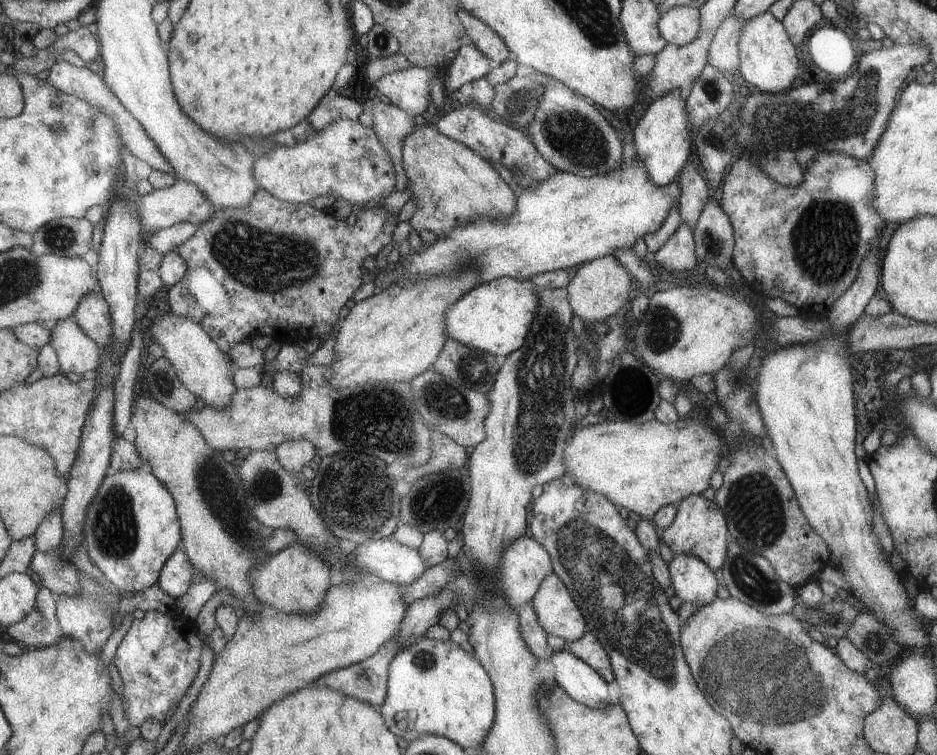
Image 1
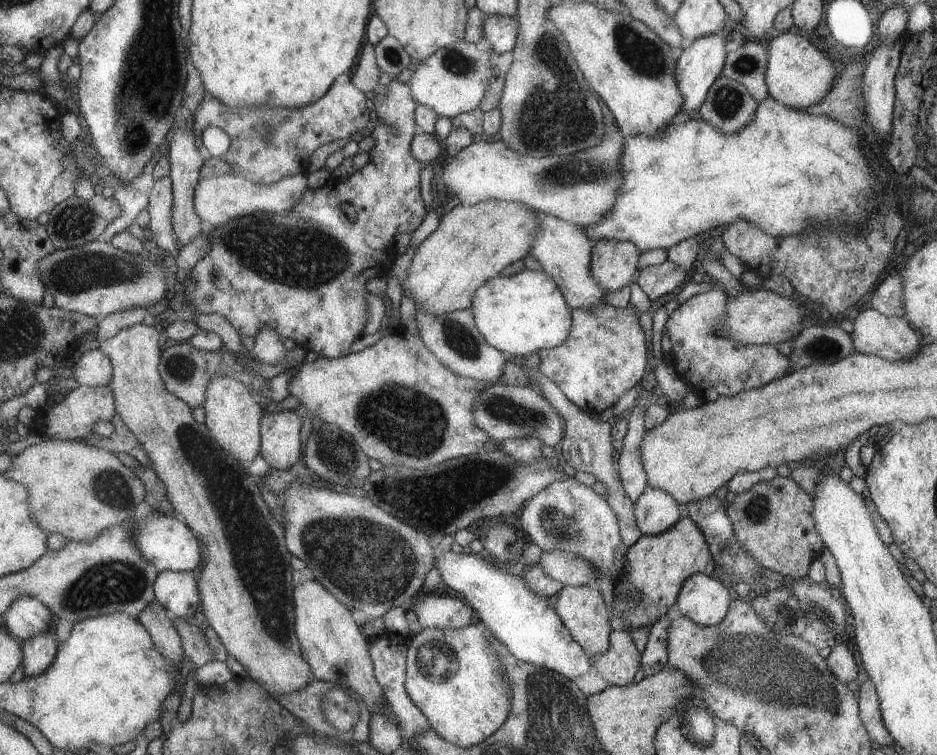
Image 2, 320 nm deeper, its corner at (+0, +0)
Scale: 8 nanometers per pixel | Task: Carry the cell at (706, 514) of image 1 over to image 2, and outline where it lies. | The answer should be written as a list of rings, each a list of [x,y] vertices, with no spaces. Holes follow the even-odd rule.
[[[683,513],[671,529],[662,534],[642,535],[625,553],[623,576],[613,588],[613,614],[630,632],[639,626],[653,625],[661,616],[673,612],[683,582],[691,574],[714,576],[713,556],[699,526]]]

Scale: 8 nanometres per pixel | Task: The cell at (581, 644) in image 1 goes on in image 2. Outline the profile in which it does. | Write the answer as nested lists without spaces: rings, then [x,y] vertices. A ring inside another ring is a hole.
[[[612,631],[609,644],[603,654],[592,657],[595,671],[609,685],[626,686],[639,668],[639,652],[626,632]]]

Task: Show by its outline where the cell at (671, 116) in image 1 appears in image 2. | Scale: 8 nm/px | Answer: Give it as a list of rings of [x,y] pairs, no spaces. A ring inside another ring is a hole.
[[[722,28],[715,34],[707,34],[707,36],[690,41],[688,46],[683,48],[681,56],[677,58],[675,82],[677,83],[679,94],[682,94],[683,112],[698,111],[699,106],[706,100],[710,87],[714,85],[715,80],[722,73],[723,60],[726,58],[724,46],[726,45],[728,31],[730,30]]]

